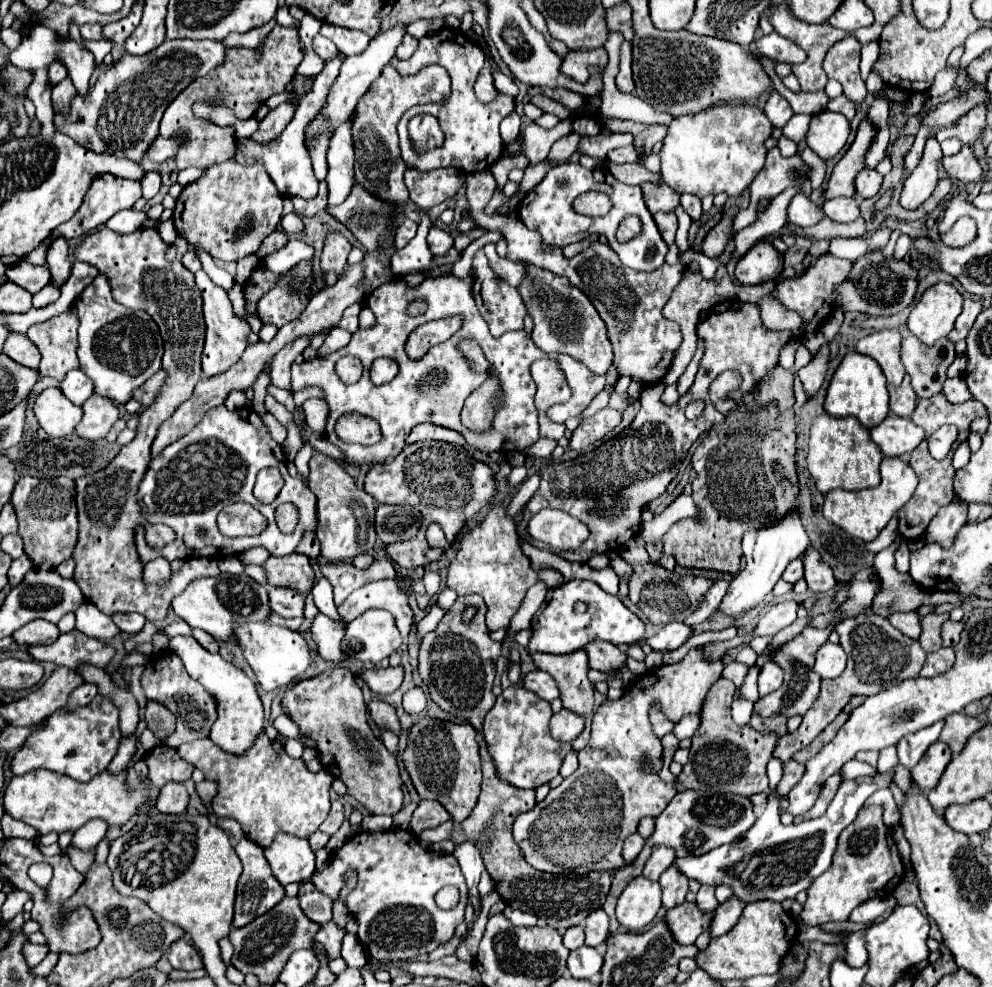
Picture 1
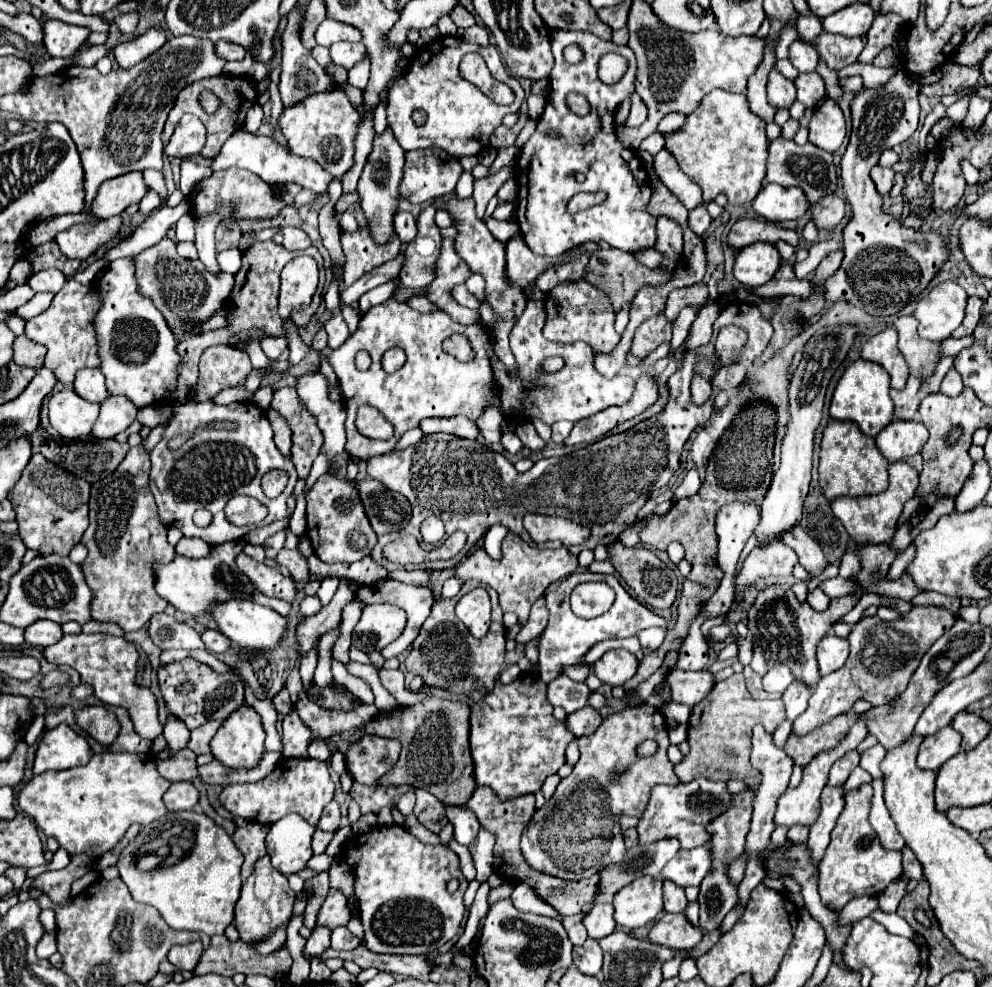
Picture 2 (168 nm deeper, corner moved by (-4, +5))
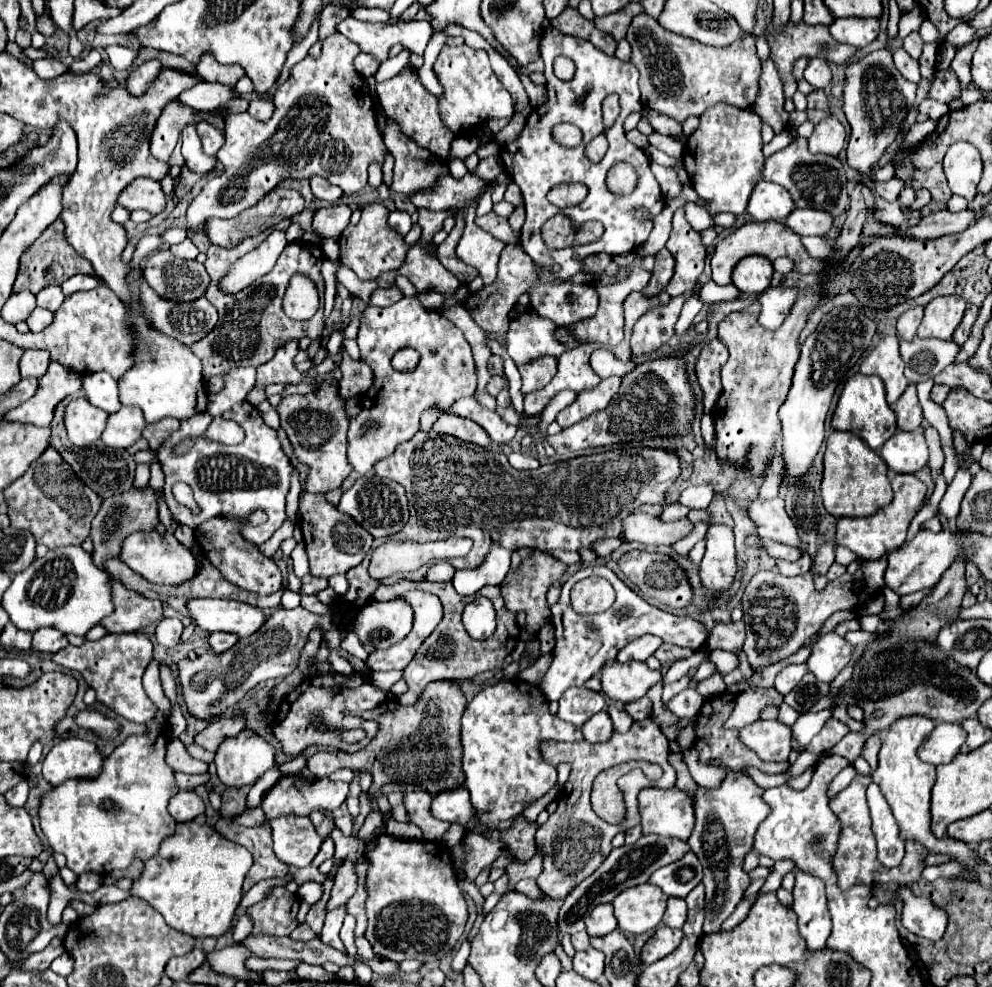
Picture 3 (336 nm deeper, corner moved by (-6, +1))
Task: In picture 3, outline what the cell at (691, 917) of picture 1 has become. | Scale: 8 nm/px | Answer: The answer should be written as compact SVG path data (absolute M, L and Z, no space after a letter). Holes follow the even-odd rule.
M659 925L657 931L653 933L653 937L645 943L645 947L641 951L641 961L645 965L651 965L651 963L663 959L665 955L669 955L671 951L677 949L681 939L683 939L681 929L671 929L671 927Z

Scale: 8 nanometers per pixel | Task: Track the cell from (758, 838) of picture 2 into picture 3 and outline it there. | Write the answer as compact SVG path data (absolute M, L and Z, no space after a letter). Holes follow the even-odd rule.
M755 721L739 731L739 741L763 761L787 761L791 753L791 729L781 721Z

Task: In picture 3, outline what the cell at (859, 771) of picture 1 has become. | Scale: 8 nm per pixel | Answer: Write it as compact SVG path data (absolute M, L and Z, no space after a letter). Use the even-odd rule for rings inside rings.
M875 733L875 735L871 735L867 739L867 743L865 743L863 751L861 751L861 755L871 765L871 769L877 769L877 751L879 751L879 747L881 747L881 737Z

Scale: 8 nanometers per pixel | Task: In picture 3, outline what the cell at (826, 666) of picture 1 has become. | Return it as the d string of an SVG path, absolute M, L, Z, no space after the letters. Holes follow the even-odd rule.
M825 633L815 641L811 655L807 659L807 667L819 681L829 683L849 663L849 659L853 657L853 651L855 647L845 637Z

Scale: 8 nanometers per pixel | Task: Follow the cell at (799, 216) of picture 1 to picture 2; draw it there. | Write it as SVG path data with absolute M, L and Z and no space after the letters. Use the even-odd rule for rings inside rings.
M769 183L755 197L753 209L767 221L793 221L809 211L809 201L801 187L779 187Z

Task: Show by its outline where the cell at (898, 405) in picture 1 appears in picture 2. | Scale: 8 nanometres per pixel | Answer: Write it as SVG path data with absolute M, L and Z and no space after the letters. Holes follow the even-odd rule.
M911 375L907 379L907 387L903 391L891 389L891 399L895 405L895 417L897 419L915 419L917 415L917 407L919 407L919 379L915 375Z

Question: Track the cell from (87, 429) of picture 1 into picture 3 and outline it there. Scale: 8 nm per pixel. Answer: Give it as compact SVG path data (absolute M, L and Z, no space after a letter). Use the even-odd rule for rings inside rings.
M121 407L109 417L101 439L113 449L129 449L141 437L145 425L147 421L139 407Z

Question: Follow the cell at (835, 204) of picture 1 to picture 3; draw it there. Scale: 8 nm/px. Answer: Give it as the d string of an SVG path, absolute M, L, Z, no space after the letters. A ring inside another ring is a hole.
M793 209L789 217L783 221L787 229L791 229L797 235L817 235L825 237L833 225L833 217L825 211L813 211L813 209Z

